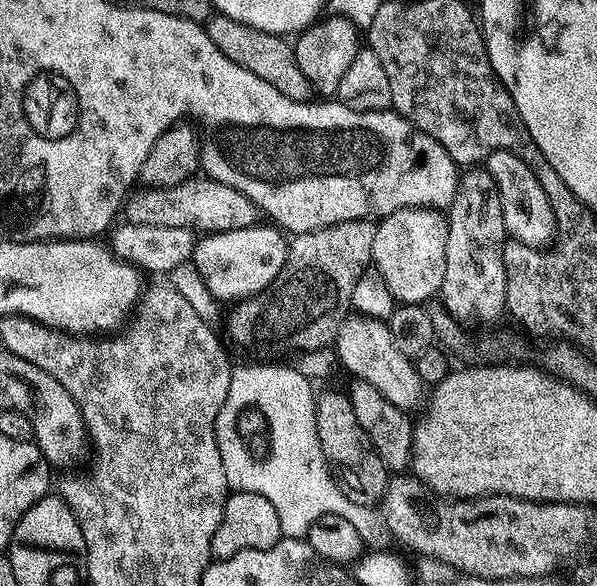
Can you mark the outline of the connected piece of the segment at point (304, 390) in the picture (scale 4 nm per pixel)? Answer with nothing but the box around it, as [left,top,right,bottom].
[216,365,394,553]

